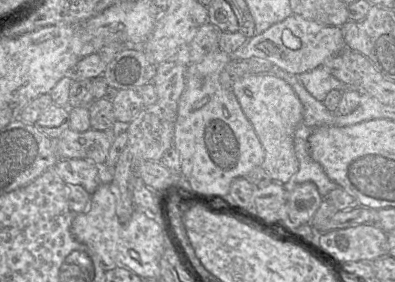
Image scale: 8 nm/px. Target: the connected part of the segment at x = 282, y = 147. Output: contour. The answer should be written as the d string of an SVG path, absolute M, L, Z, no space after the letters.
M256 74L237 79L232 87L241 109L252 124L265 151L262 167L273 182L289 186L299 169L294 151L294 134L303 121L303 105L293 88L272 74Z

